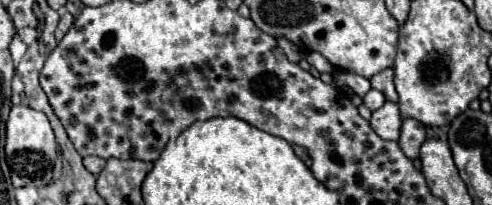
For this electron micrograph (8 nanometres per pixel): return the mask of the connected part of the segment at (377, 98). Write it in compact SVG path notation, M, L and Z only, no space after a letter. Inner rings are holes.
M371 89L371 91L363 97L363 105L369 107L371 111L379 109L383 103L385 103L385 95L383 95L381 91L377 91L377 89Z

